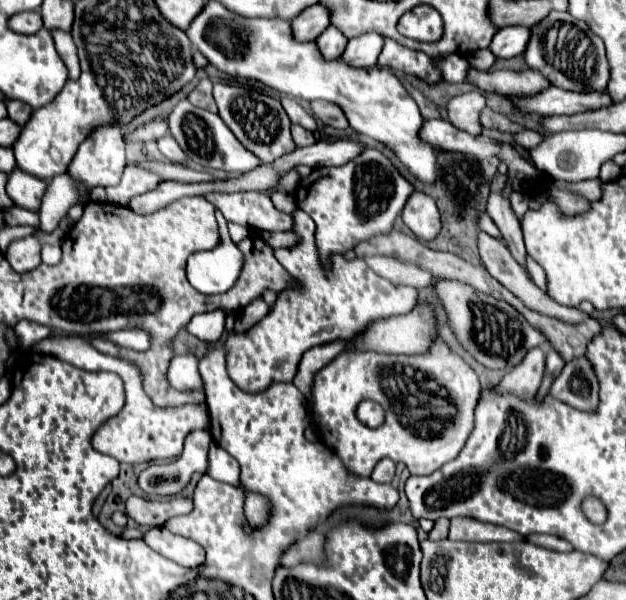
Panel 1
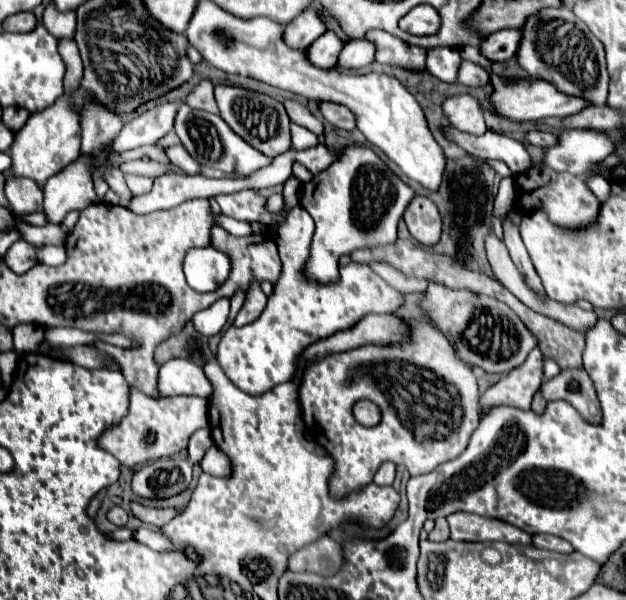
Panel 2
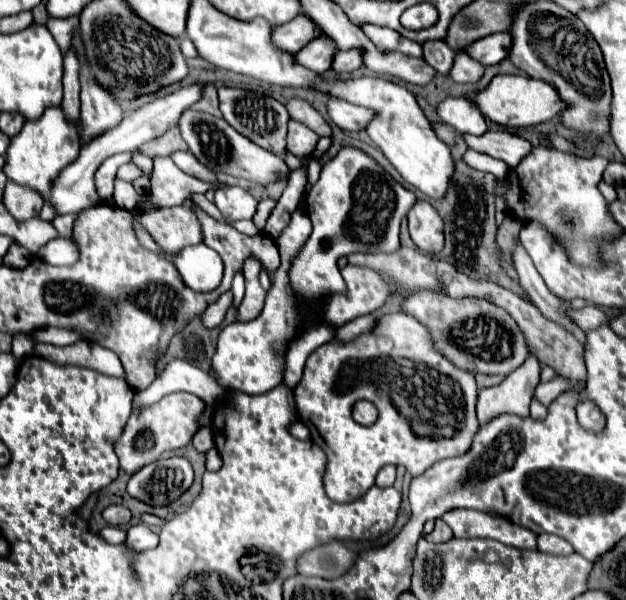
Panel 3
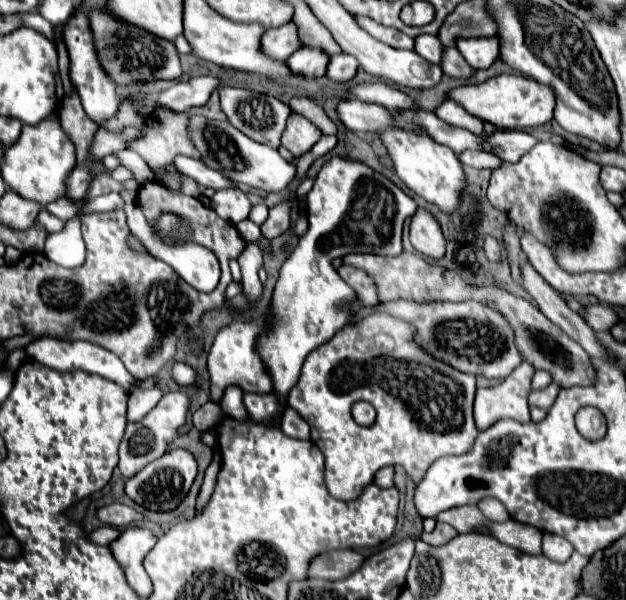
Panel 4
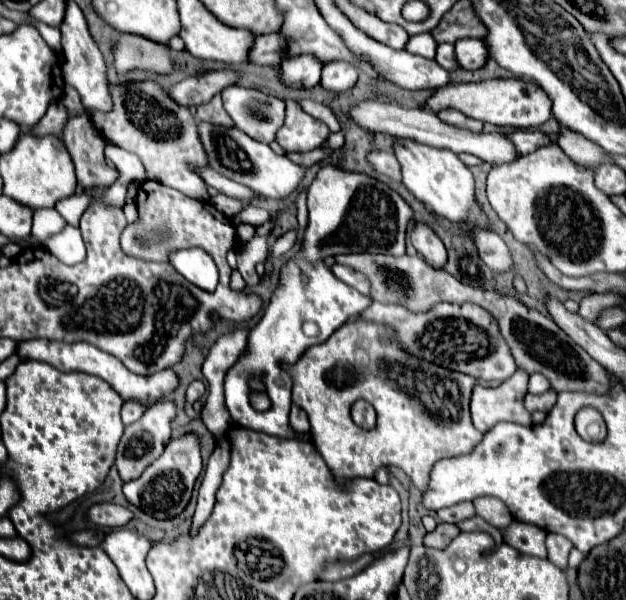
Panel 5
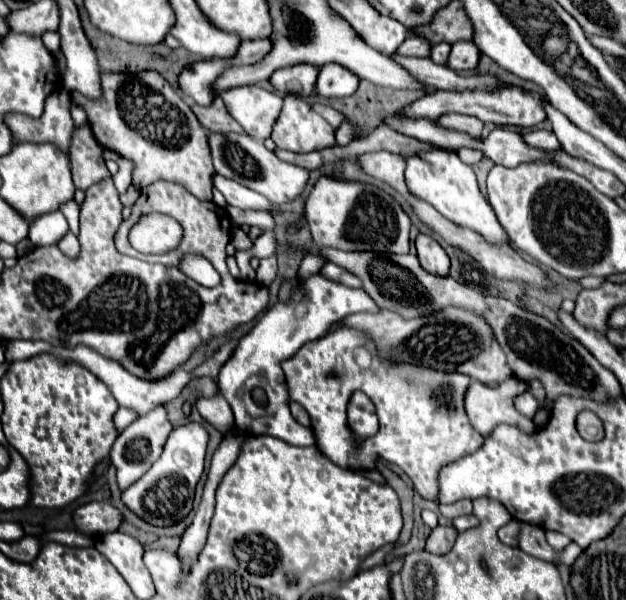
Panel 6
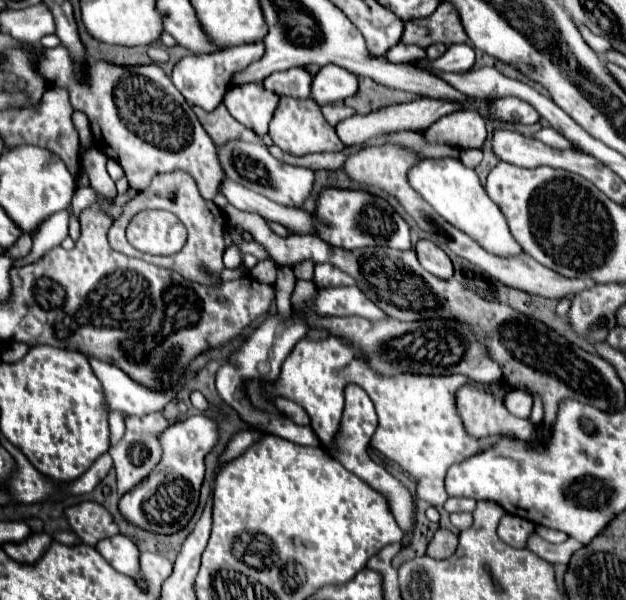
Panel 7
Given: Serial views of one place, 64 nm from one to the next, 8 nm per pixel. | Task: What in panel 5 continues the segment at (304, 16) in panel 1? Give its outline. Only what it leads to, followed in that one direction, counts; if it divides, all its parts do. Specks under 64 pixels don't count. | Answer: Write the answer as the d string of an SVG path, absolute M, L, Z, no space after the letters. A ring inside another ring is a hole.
M280 32L260 34L256 36L256 44L252 46L252 62L262 66L278 66L282 62L282 54L288 42Z

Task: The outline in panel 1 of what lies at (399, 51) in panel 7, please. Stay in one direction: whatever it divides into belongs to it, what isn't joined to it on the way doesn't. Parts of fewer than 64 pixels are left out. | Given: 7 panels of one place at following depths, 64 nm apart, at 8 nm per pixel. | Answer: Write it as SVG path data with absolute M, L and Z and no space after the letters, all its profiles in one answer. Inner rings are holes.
M448 56L448 60L436 60L446 82L464 82L472 64L462 56Z

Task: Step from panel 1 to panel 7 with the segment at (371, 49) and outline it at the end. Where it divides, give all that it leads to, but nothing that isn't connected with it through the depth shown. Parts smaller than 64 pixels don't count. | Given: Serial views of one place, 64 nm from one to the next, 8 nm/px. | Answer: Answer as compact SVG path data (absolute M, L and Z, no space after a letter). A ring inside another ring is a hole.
M336 64L322 66L312 82L312 98L318 104L330 104L350 98L356 94L356 90L358 76L352 76L352 72L344 72L344 68Z

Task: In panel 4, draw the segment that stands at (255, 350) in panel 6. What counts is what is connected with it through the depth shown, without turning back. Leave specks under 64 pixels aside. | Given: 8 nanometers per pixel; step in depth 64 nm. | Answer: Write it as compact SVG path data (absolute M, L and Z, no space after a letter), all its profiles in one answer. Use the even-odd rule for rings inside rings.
M332 156L308 192L306 210L310 228L280 270L270 306L272 322L258 342L260 356L274 380L274 390L282 400L298 382L306 356L326 344L352 318L342 306L354 302L356 292L352 294L352 288L340 278L332 260L358 250L398 256L402 252L402 224L416 212L416 202L370 166L352 158ZM236 386L226 388L220 406L222 406L222 412L224 412L226 416L240 418L240 420L246 418L246 414L244 414L244 404L242 404L242 390L236 388Z

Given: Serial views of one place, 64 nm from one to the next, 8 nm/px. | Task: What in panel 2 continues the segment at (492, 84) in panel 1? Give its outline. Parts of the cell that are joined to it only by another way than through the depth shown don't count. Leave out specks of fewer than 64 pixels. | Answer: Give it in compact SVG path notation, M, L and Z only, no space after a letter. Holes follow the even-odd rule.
M464 60L460 64L458 82L464 84L464 86L486 86L490 82L490 74L484 68L480 68L478 64L472 64L472 62Z

